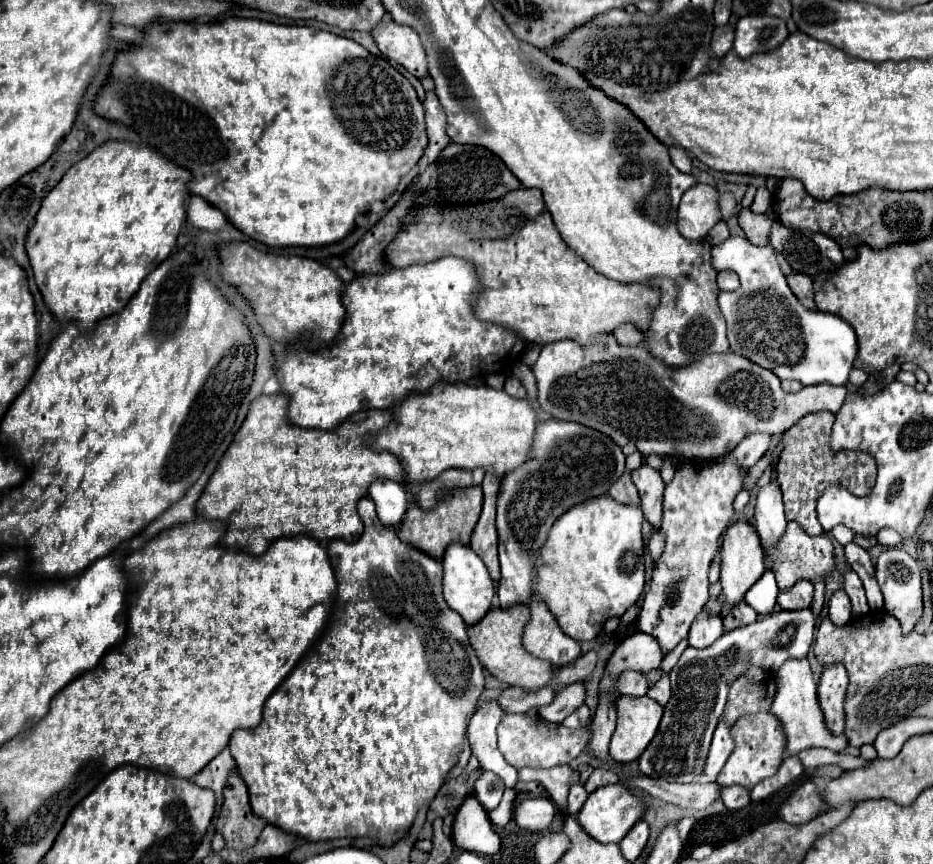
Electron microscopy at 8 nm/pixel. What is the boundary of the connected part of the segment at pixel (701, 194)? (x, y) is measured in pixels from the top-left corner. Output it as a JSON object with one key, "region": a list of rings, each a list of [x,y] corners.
{"region":[[[692,186],[678,208],[678,230],[688,240],[704,240],[720,216],[718,192],[712,186]]]}

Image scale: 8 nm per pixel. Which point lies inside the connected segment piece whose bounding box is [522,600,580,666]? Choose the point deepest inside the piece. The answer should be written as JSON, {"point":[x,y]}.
{"point":[542,638]}

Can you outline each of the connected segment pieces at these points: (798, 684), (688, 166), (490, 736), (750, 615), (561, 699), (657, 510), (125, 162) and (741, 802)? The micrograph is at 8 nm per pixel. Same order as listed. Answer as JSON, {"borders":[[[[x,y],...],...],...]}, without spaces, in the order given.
{"borders":[[[[786,660],[778,672],[776,672],[776,684],[778,684],[778,692],[776,698],[772,702],[772,714],[778,718],[778,722],[784,728],[784,736],[786,736],[786,756],[796,756],[796,752],[802,752],[806,748],[814,748],[814,746],[824,746],[830,748],[834,752],[842,752],[848,746],[846,736],[832,736],[824,724],[822,718],[822,710],[818,706],[818,696],[816,696],[816,684],[814,684],[814,676],[810,670],[808,660]]],[[[672,146],[672,148],[670,148],[670,156],[672,156],[674,166],[676,166],[676,168],[680,168],[680,172],[690,174],[690,170],[692,170],[692,160],[690,160],[690,156],[688,156],[682,148]]],[[[496,700],[486,702],[472,718],[470,718],[470,748],[472,754],[480,760],[486,770],[498,774],[508,788],[516,784],[516,770],[504,760],[496,746],[496,726],[500,724],[504,712],[500,712]]],[[[742,600],[740,604],[736,604],[734,608],[730,608],[730,612],[722,618],[724,622],[724,630],[734,630],[734,628],[740,628],[740,626],[746,626],[746,624],[752,624],[754,620],[758,618],[758,614]]],[[[576,682],[572,686],[572,694],[570,694],[570,686],[560,690],[550,704],[540,708],[540,716],[552,724],[560,724],[566,716],[570,716],[576,708],[580,708],[584,700],[586,700],[586,688],[582,682]]],[[[642,464],[638,470],[632,472],[632,482],[640,492],[642,512],[646,520],[658,530],[662,522],[662,492],[664,492],[660,472],[650,468],[648,464]]],[[[106,142],[102,146],[98,146],[94,152],[90,152],[84,160],[80,160],[78,164],[74,164],[64,176],[62,180],[50,190],[50,194],[42,200],[42,206],[36,214],[36,220],[34,224],[30,226],[28,230],[28,236],[26,236],[26,254],[28,254],[28,260],[30,260],[30,266],[32,266],[32,272],[34,272],[34,280],[36,280],[36,286],[50,310],[50,314],[58,320],[58,322],[76,322],[80,332],[92,332],[98,324],[98,320],[102,318],[108,318],[116,312],[120,312],[128,300],[138,292],[142,280],[148,276],[148,272],[152,272],[158,264],[162,264],[174,244],[176,244],[176,238],[180,234],[180,228],[182,224],[186,222],[186,210],[184,210],[184,198],[190,194],[188,192],[188,180],[192,180],[192,174],[176,164],[170,164],[170,160],[164,160],[158,152],[154,152],[152,148],[146,148],[144,144],[132,144],[132,142]]],[[[728,786],[722,788],[722,800],[728,810],[740,810],[750,804],[750,792],[740,786]]]]}

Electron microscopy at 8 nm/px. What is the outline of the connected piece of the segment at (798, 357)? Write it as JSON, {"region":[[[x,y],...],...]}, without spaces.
{"region":[[[730,236],[724,244],[712,248],[712,258],[716,258],[718,270],[734,270],[740,276],[738,290],[718,296],[732,352],[772,370],[778,378],[798,380],[804,386],[848,382],[858,352],[852,326],[834,314],[804,308],[788,288],[774,248],[754,246],[746,238]]]}

